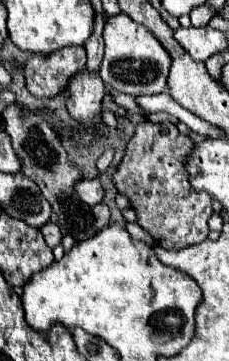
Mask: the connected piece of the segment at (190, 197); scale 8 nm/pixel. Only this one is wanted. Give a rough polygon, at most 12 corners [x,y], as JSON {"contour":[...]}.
{"contour":[[137,125],[113,175],[159,247],[205,241],[209,195],[189,187],[193,141]]}

